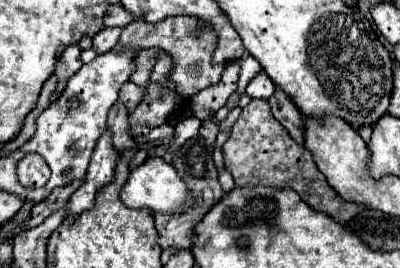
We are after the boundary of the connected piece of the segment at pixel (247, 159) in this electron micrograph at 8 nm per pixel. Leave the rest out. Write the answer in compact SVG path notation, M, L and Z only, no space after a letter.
M251 99L251 103L241 111L237 123L233 125L231 137L223 145L223 157L225 167L233 173L237 185L271 185L293 189L309 207L315 211L325 211L341 223L365 209L363 205L345 201L337 191L333 193L333 187L327 183L325 175L321 175L315 167L311 153L289 137L285 127L271 115L265 99Z

